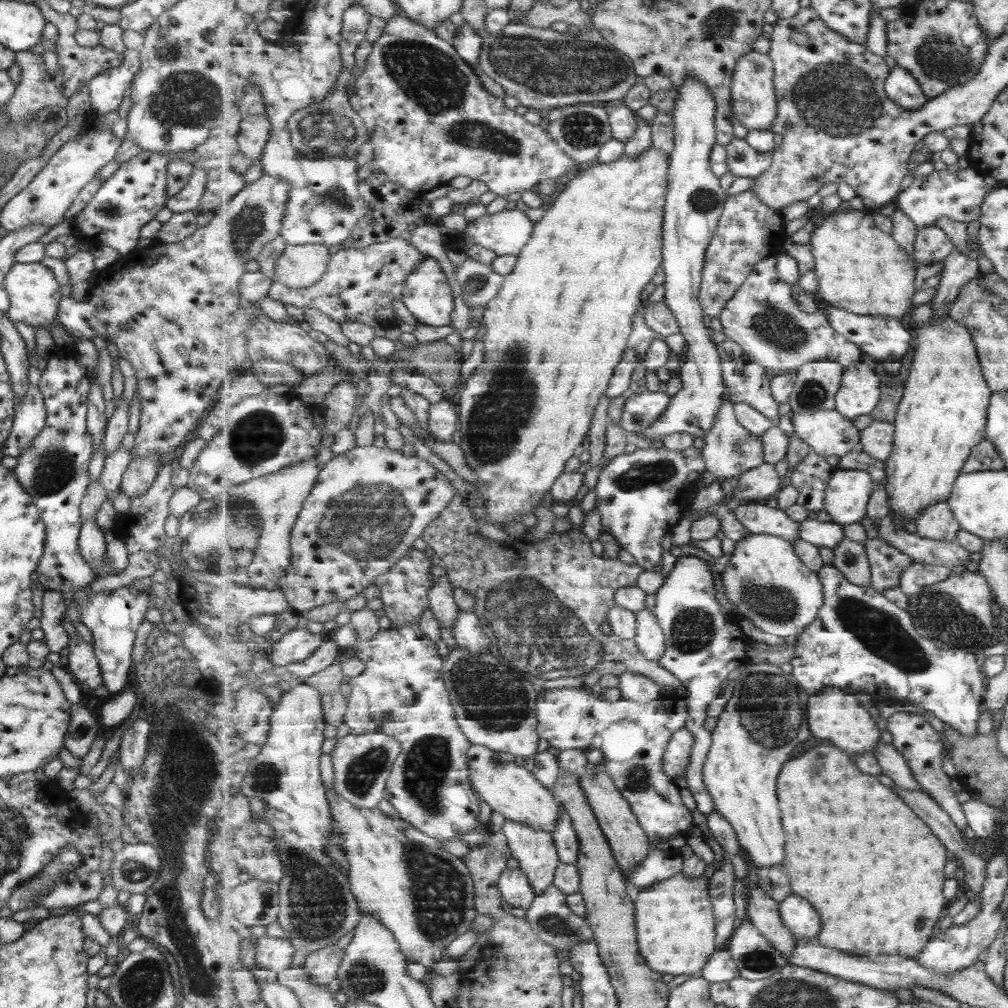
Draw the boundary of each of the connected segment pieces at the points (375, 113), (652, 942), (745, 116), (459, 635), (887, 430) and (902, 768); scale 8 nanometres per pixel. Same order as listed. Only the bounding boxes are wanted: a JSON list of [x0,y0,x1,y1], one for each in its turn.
[[350,12,579,197],[633,872,717,977],[732,52,778,129],[451,611,491,653],[860,419,895,462],[874,742,920,790]]

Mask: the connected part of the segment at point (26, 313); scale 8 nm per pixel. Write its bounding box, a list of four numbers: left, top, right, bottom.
[2,263,61,328]

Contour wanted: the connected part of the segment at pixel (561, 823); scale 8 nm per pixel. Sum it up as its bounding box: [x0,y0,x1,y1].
[552,805,580,865]

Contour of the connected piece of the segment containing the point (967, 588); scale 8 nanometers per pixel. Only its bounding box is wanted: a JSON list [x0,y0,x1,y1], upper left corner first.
[906,571,1000,653]

